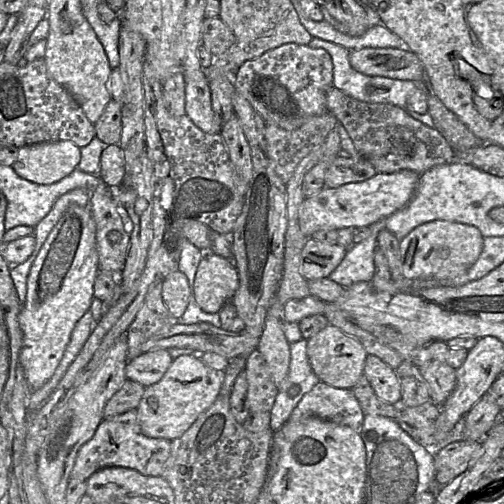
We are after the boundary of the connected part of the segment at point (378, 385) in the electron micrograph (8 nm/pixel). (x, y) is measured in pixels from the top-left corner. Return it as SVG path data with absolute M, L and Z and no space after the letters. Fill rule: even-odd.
M368 354L364 366L364 376L378 398L394 406L400 405L401 387L394 369L380 358Z

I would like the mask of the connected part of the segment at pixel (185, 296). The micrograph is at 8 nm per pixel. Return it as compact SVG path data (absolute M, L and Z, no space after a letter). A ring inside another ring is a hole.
M179 270L169 273L163 280L162 298L174 318L183 316L192 299L188 277Z

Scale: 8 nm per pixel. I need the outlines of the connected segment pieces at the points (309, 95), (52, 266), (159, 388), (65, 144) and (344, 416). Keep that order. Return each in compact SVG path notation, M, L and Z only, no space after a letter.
M287 43L244 62L233 74L233 85L266 123L295 130L309 117L328 112L326 93L333 86L333 62L322 48Z
M71 206L60 217L31 266L26 298L18 315L22 332L18 365L32 391L55 373L76 323L92 305L98 272L95 221L87 206Z
M195 355L174 359L162 379L145 389L136 410L142 432L149 438L169 441L181 437L216 401L224 380L224 371L208 367Z
M69 140L42 142L19 149L12 168L23 179L37 184L52 184L78 167L81 148Z
M319 382L306 393L292 412L289 422L318 417L359 431L364 413L351 389Z

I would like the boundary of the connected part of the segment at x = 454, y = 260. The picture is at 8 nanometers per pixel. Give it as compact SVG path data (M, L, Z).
M435 220L414 228L400 240L400 261L404 278L454 278L467 271L483 248L484 237L478 228L459 222Z

